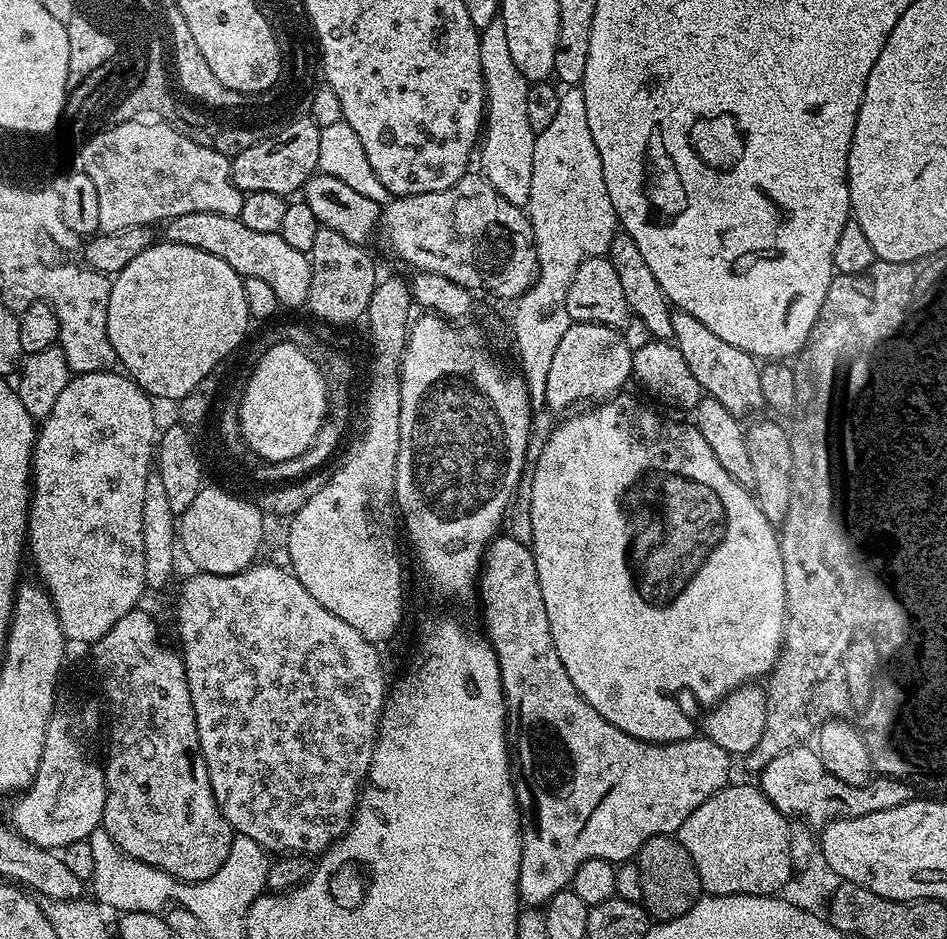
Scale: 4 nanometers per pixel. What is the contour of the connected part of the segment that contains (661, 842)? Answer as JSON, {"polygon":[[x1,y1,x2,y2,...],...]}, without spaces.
{"polygon":[[675,835,655,836,640,847,634,863,641,875,642,903,653,921,673,920,690,910,702,895,698,870]]}

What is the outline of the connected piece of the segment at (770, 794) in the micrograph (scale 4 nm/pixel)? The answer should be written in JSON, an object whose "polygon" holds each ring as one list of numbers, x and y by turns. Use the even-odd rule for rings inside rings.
{"polygon":[[810,747,788,749,758,773,758,786,782,815,804,820,811,826,823,826,832,820,858,818,862,814,890,810,894,806,902,806,909,799,909,785,895,775,880,774,862,786,850,786,834,778,834,774,822,766,819,751]]}

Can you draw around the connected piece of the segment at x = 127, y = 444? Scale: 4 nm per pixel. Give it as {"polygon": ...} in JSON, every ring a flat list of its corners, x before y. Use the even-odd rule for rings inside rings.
{"polygon":[[120,370,107,372,81,372,66,382,62,394,58,394,48,416,43,417,36,434,36,447,32,449,32,479,30,481,30,503,28,505,27,547,32,560,40,571,39,583,48,591,58,614,60,629,65,641,91,646,130,610,141,603,140,595,146,592,146,554,142,542,142,506,146,506,146,482,154,468,154,449,158,444,156,412,152,409,153,397,143,392,131,376]]}

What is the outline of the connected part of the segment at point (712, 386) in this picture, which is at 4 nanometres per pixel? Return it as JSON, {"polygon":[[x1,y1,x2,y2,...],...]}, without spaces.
{"polygon":[[676,310,672,313,673,341,676,348,686,358,686,366,690,366,690,374,694,374,698,386,704,394,713,396,726,410,737,414,756,412,765,407,760,381,761,365,757,357,746,350,738,350,738,346,730,346,730,342,722,342,714,330,702,326,698,318]]}

